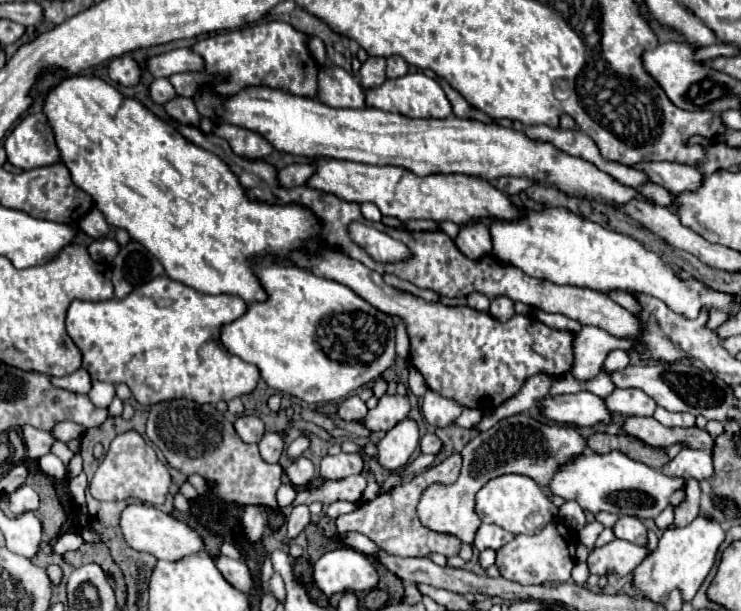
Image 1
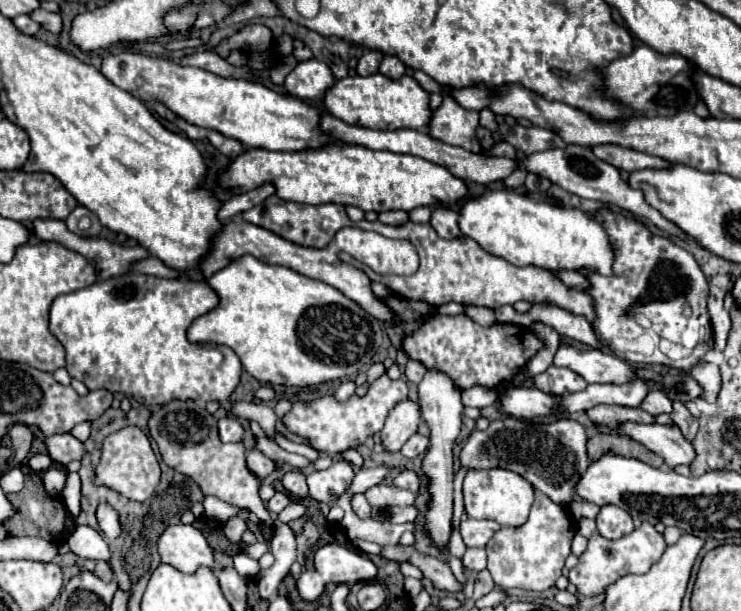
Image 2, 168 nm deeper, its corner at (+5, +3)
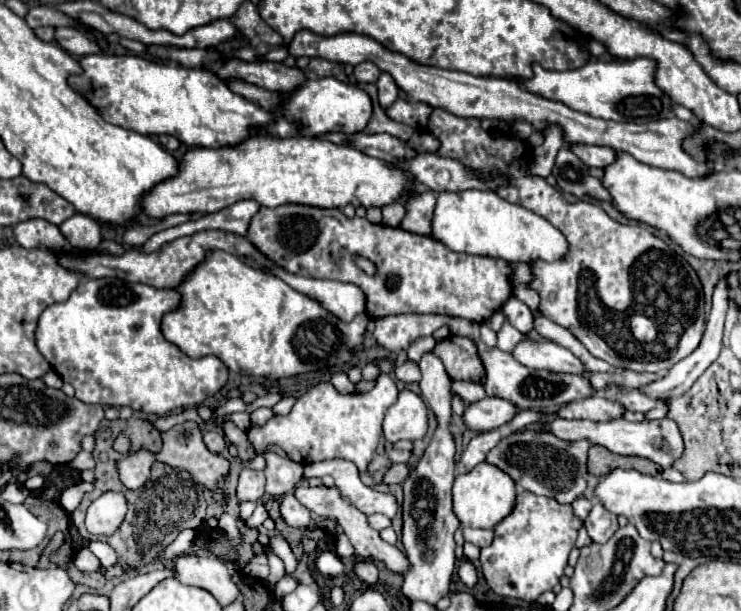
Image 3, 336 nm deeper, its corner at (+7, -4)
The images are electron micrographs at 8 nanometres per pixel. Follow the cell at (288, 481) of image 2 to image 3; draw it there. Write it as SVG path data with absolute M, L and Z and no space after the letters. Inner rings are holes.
M285 494L285 498L281 500L281 516L293 528L305 528L311 522L311 512L301 506L301 502L293 498L293 494Z

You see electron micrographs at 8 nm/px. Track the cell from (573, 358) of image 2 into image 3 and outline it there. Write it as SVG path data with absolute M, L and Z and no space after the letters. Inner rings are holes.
M525 338L515 346L511 352L513 358L535 370L551 370L551 372L567 372L567 374L585 374L583 364L579 358L575 358L567 348L563 348L557 342L551 340L535 340L535 338Z

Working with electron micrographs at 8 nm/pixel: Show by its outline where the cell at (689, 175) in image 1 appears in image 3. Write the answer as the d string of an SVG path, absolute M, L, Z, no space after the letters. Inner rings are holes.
M571 144L569 150L587 166L605 168L615 160L615 152L607 146L591 146L591 144Z

